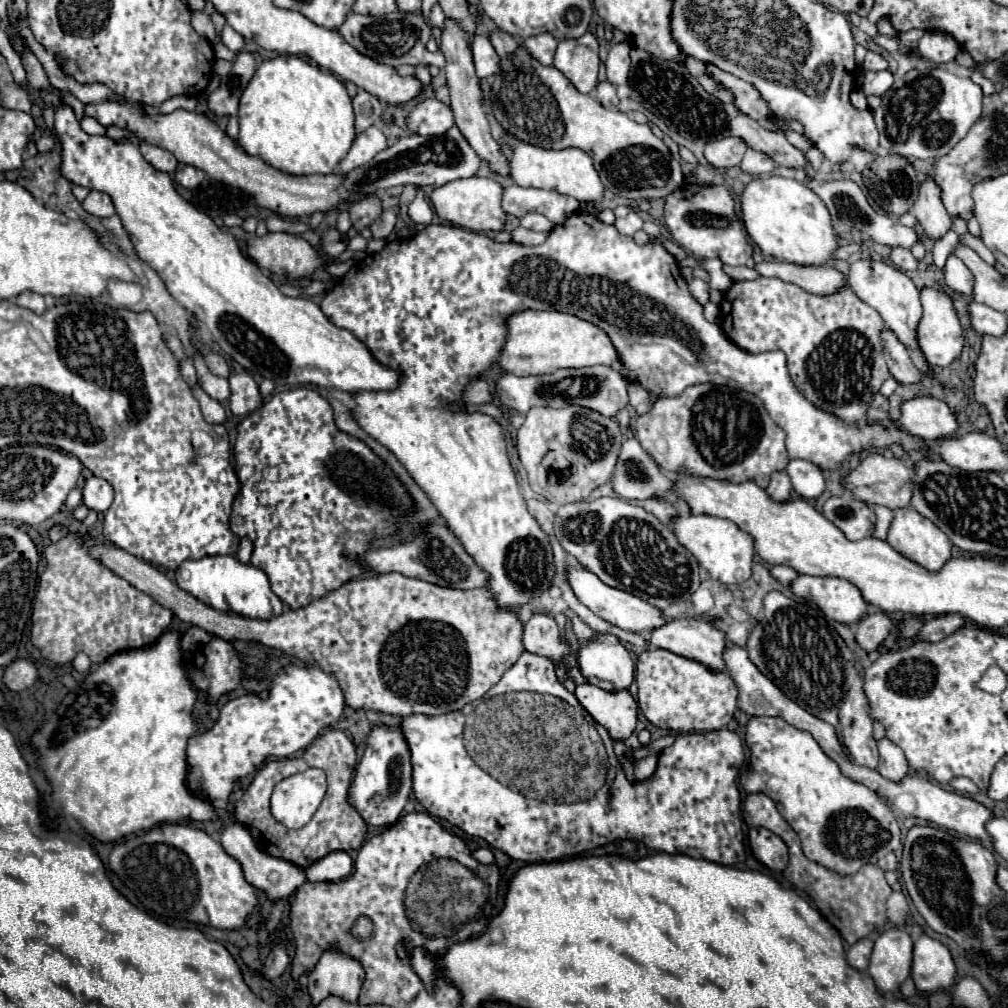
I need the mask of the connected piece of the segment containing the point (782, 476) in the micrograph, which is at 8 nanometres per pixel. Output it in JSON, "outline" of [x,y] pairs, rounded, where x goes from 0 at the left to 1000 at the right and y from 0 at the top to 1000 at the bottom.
{"outline":[[[767,469],[765,479],[761,483],[761,491],[769,499],[779,499],[779,497],[783,497],[785,487],[787,487],[787,483],[785,483],[785,477],[783,477],[781,469]]]}

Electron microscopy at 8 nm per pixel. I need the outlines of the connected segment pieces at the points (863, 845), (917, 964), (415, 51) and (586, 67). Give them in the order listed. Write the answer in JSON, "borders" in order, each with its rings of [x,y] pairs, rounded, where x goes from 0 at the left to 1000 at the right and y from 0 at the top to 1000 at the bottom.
{"borders":[[[[745,711],[741,717],[739,735],[745,743],[745,751],[743,765],[735,767],[735,781],[739,787],[759,787],[767,793],[775,811],[793,828],[797,846],[805,854],[816,858],[818,862],[830,864],[832,868],[846,868],[856,858],[870,856],[882,844],[890,844],[894,840],[894,822],[880,793],[856,777],[838,771],[830,757],[816,747],[805,727],[783,719],[775,711]]],[[[914,928],[906,939],[904,969],[912,983],[939,981],[947,973],[947,955],[941,941],[922,928]]],[[[346,13],[340,21],[340,25],[332,27],[332,31],[358,55],[368,57],[370,61],[394,66],[400,63],[416,63],[416,64],[434,64],[439,66],[439,55],[428,55],[422,49],[424,39],[428,37],[426,25],[420,21],[418,15],[404,15],[404,13],[384,13],[380,17],[368,17],[368,15],[354,15]]],[[[580,33],[574,39],[557,41],[553,45],[549,66],[555,68],[576,92],[586,92],[592,84],[594,43],[592,37]]]]}

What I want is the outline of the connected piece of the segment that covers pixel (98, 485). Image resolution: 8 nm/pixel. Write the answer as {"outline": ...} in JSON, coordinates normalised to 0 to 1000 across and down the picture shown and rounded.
{"outline":[[[86,473],[84,481],[82,481],[82,501],[96,507],[96,509],[104,509],[108,505],[108,501],[112,499],[112,485],[110,481],[100,475],[100,473]]]}

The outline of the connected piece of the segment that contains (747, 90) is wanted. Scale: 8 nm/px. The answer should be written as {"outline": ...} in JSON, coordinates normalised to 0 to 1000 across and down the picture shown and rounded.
{"outline":[[[701,64],[701,72],[709,80],[713,80],[719,88],[727,90],[729,104],[735,112],[741,112],[743,116],[747,116],[751,120],[757,120],[759,116],[765,114],[757,96],[753,96],[753,92],[749,92],[749,88],[745,88],[745,84],[741,84],[739,80],[733,80],[733,76],[725,76],[725,72],[719,72],[709,64]]]}

